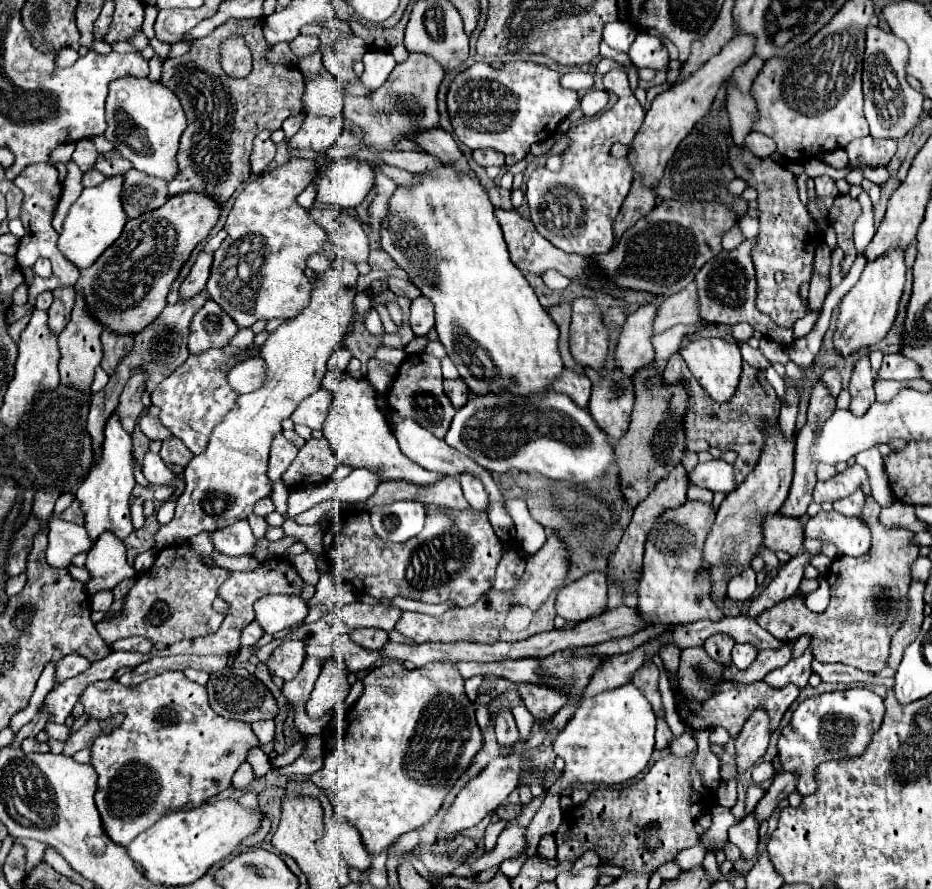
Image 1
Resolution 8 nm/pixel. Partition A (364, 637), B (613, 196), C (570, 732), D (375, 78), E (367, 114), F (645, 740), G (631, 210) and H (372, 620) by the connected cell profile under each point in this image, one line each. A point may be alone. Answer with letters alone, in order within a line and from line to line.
A
B
C F
D
E
G
H

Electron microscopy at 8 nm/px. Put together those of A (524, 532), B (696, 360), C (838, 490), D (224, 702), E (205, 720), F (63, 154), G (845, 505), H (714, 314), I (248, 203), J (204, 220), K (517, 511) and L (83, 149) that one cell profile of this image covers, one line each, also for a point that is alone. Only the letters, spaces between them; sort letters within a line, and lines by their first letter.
A K
B
C
D
E
F
G
H
I
J
L

